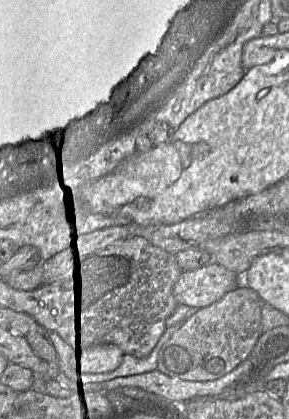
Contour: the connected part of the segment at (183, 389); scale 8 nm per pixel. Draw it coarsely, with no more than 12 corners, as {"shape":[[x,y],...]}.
{"shape":[[245,359],[212,381],[185,381],[158,370],[106,381],[169,401],[217,395],[251,368]]}

